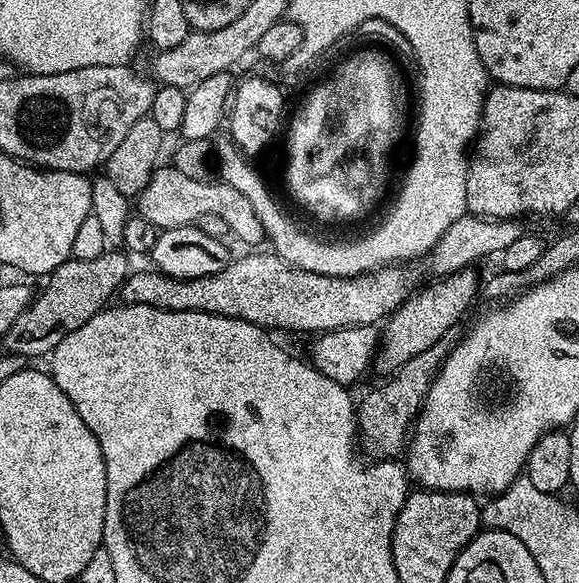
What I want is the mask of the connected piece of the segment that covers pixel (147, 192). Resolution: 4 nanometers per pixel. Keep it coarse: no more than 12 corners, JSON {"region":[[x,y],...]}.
{"region":[[154,170],[137,212],[159,231],[220,215],[246,247],[267,240],[248,199],[221,179]]}

